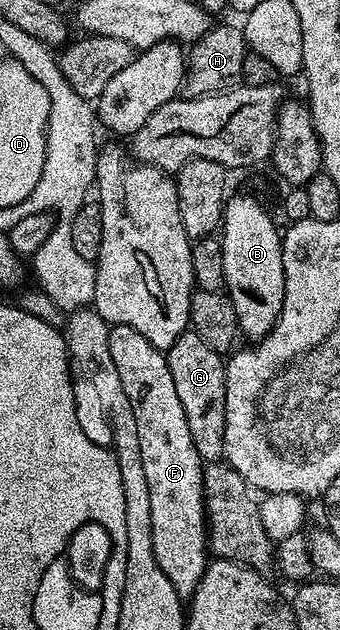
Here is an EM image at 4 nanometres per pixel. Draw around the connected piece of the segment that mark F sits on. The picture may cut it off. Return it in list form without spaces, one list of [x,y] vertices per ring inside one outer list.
[[[116,323],[110,328],[108,353],[112,353],[112,361],[116,364],[116,370],[120,373],[120,385],[124,385],[124,393],[128,393],[128,397],[132,401],[134,416],[136,417],[136,433],[140,437],[140,457],[144,461],[144,477],[148,477],[148,494],[152,500],[152,553],[156,553],[156,565],[160,565],[160,569],[164,569],[164,577],[168,577],[168,581],[172,581],[172,589],[176,589],[178,595],[189,597],[194,594],[194,590],[200,585],[202,574],[206,572],[208,562],[206,494],[202,484],[204,461],[196,453],[196,445],[192,445],[192,433],[188,433],[188,417],[184,417],[184,405],[180,405],[180,397],[176,394],[176,384],[172,382],[172,373],[168,373],[168,361],[164,352],[156,349],[156,345],[152,345],[152,341],[148,341],[148,337],[144,337],[141,333],[136,333],[136,329],[132,329],[128,325]]]

